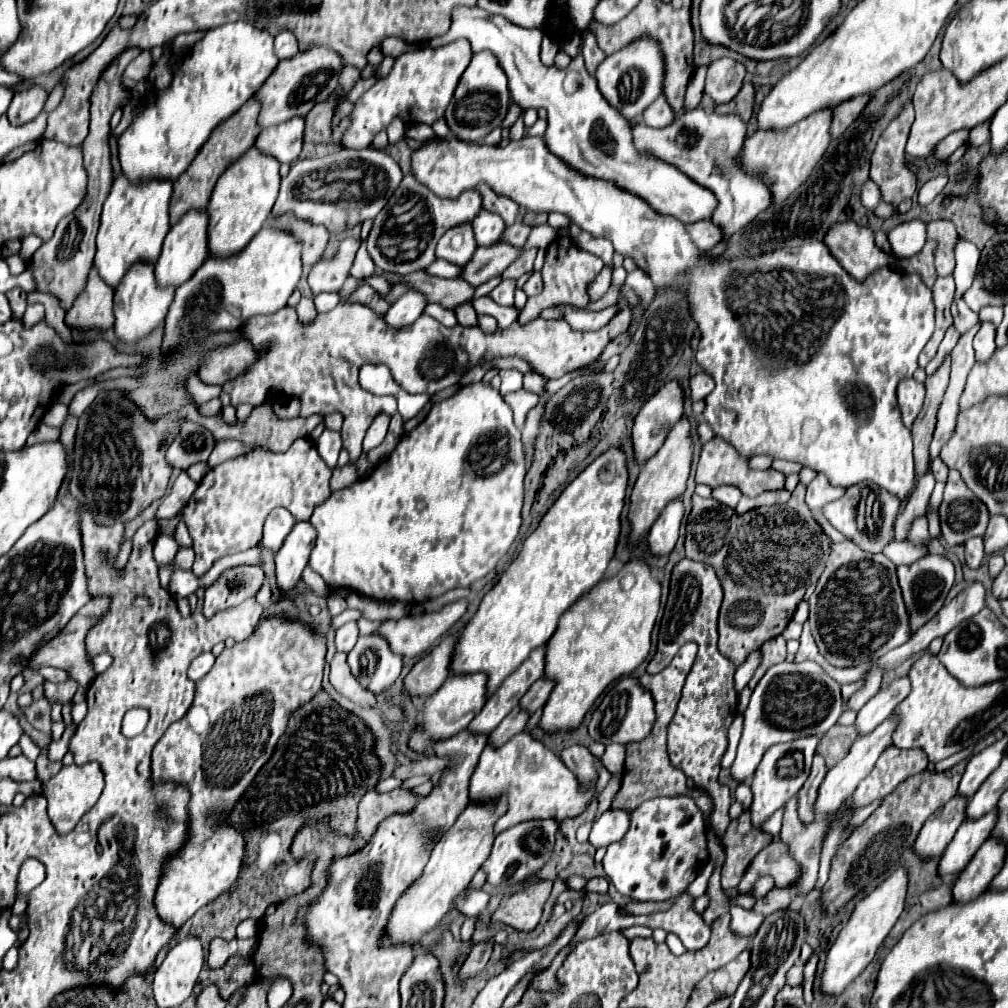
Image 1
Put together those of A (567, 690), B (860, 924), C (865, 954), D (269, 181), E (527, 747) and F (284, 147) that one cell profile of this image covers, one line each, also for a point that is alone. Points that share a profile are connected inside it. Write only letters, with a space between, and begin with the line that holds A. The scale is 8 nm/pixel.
A
B C
D
E
F

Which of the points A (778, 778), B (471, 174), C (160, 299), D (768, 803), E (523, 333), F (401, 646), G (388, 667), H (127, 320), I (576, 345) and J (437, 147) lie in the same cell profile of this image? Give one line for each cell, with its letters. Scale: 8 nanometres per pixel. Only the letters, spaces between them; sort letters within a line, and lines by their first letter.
A D
B J
C H
E I
F
G

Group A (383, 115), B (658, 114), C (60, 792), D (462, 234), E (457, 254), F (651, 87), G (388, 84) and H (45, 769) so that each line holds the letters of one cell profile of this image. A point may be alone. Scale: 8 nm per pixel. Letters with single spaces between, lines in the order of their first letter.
A G
B
C
D E
F
H

